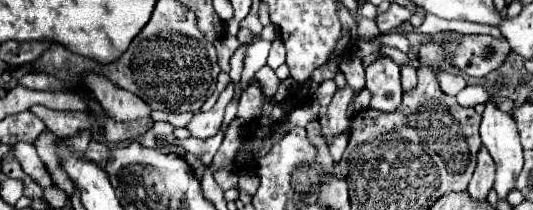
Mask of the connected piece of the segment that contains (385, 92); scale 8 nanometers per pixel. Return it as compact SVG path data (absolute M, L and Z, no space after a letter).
M379 54L367 68L367 90L373 94L371 108L379 108L383 112L391 112L401 104L401 80L399 66L387 54Z

